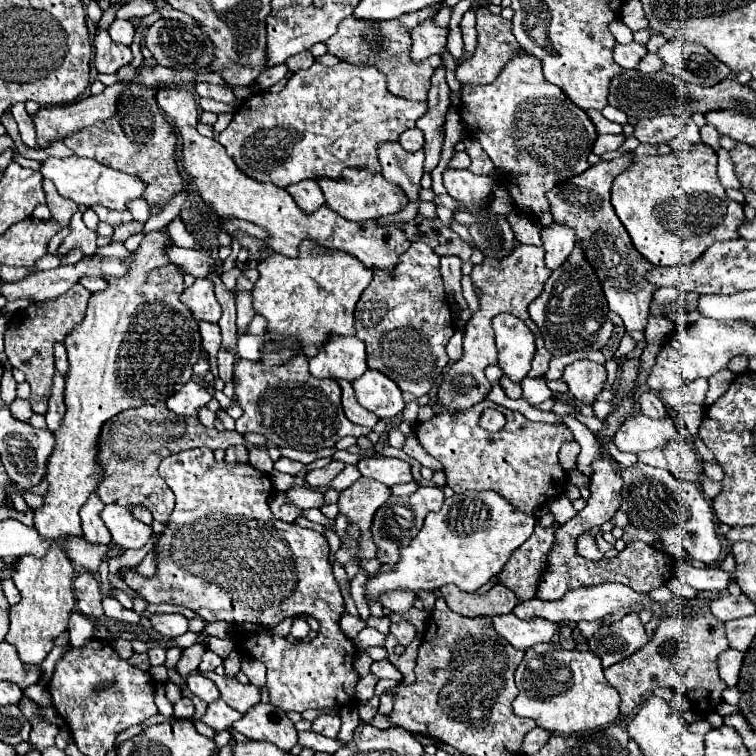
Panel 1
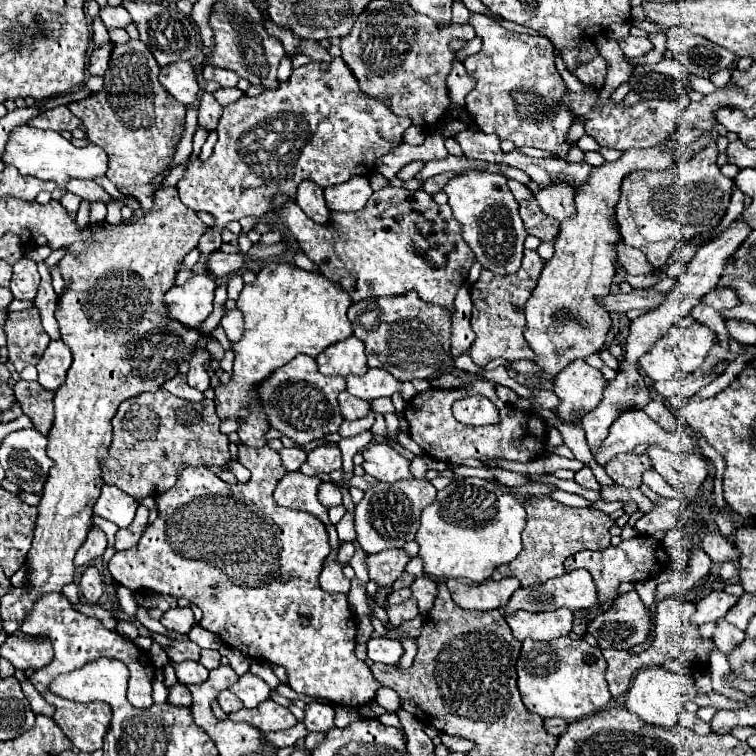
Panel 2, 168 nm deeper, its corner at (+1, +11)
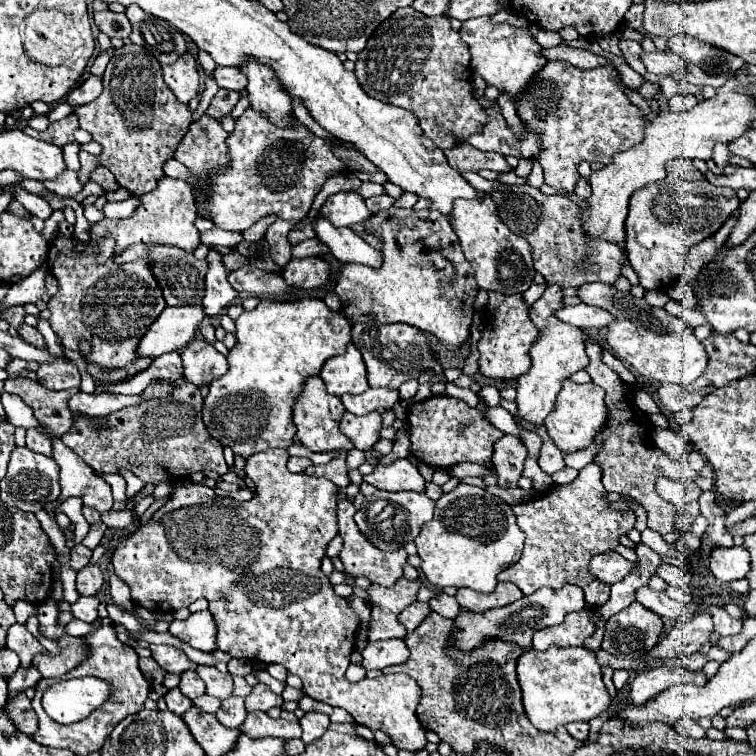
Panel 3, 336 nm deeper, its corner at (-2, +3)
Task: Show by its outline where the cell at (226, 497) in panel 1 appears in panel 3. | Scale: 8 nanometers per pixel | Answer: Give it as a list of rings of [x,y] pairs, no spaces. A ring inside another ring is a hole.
[[[269,450],[269,452],[259,452],[247,458],[245,464],[245,472],[247,478],[253,480],[255,484],[255,494],[249,502],[237,502],[233,498],[221,498],[215,496],[213,490],[205,484],[197,484],[193,480],[183,480],[181,484],[177,484],[169,496],[169,500],[153,514],[153,518],[145,524],[139,526],[137,532],[133,532],[127,540],[121,540],[115,548],[113,554],[113,570],[115,574],[131,588],[131,598],[137,606],[143,606],[147,610],[163,610],[163,612],[175,612],[179,608],[183,608],[183,602],[195,602],[197,598],[207,598],[209,602],[209,612],[215,618],[215,626],[217,626],[217,648],[227,652],[231,658],[243,658],[243,660],[259,660],[263,664],[281,664],[289,670],[289,674],[295,674],[303,680],[303,692],[307,696],[311,696],[313,700],[321,700],[325,704],[331,706],[339,706],[345,708],[353,720],[357,724],[369,726],[371,730],[385,730],[391,738],[393,744],[397,748],[407,748],[411,752],[425,748],[427,740],[425,740],[425,728],[419,724],[417,716],[415,716],[415,708],[421,696],[421,688],[419,684],[405,676],[405,674],[387,674],[379,678],[365,678],[361,682],[349,682],[345,678],[347,666],[349,666],[349,654],[355,648],[355,640],[357,640],[357,630],[359,630],[359,618],[355,616],[355,612],[347,606],[347,602],[337,596],[333,592],[333,586],[329,582],[329,578],[321,572],[321,558],[327,554],[327,544],[337,536],[337,518],[335,518],[335,504],[337,504],[337,486],[325,478],[317,478],[317,476],[309,476],[309,474],[293,474],[287,470],[287,450]]]

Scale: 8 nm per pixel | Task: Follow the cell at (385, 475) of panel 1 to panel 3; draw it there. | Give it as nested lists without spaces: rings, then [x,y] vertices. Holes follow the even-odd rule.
[[[407,458],[395,460],[391,464],[377,464],[371,474],[363,476],[363,480],[387,492],[397,492],[397,490],[423,492],[425,490],[423,476],[419,474],[417,466],[411,464]]]

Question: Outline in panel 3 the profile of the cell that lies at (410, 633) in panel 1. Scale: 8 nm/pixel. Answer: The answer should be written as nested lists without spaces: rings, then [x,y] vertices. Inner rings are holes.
[[[413,602],[413,604],[409,604],[401,614],[399,614],[399,622],[407,628],[407,632],[413,632],[423,620],[425,620],[425,616],[429,614],[429,604],[425,604],[425,602]]]

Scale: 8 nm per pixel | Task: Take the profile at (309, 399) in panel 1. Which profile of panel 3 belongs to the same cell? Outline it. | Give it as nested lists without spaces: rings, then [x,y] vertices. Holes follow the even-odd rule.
[[[309,376],[301,388],[301,396],[297,396],[293,404],[293,422],[297,426],[299,442],[311,452],[333,452],[339,448],[351,450],[353,442],[339,430],[339,420],[343,412],[345,408],[341,406],[341,398],[329,396],[325,390],[325,382],[319,376]]]

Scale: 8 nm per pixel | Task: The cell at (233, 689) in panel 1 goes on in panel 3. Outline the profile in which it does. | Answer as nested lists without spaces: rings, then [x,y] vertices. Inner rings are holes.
[[[255,684],[251,694],[245,698],[245,706],[247,706],[247,712],[253,712],[253,710],[263,710],[267,712],[269,708],[273,706],[281,706],[283,704],[283,698],[273,694],[265,684]]]

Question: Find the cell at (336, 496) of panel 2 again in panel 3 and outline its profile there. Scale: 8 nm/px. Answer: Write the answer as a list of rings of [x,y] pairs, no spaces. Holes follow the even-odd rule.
[[[339,500],[337,502],[337,522],[339,522],[339,534],[343,536],[343,550],[339,554],[341,562],[345,564],[345,572],[353,576],[363,576],[371,580],[373,584],[381,584],[385,588],[391,588],[401,576],[403,576],[403,564],[407,564],[407,552],[397,550],[397,552],[381,552],[377,550],[365,536],[361,536],[355,520],[355,506],[349,500]]]

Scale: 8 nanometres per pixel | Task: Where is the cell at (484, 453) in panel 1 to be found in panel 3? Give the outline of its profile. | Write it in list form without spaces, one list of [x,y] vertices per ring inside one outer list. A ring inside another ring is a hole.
[[[431,396],[423,402],[411,404],[407,408],[407,424],[409,424],[409,440],[411,440],[411,454],[433,468],[449,470],[459,462],[475,462],[475,464],[493,464],[493,444],[505,436],[505,432],[497,430],[487,420],[489,406],[479,398],[479,406],[471,408],[459,398],[451,396]],[[465,422],[467,430],[459,434],[457,424]]]

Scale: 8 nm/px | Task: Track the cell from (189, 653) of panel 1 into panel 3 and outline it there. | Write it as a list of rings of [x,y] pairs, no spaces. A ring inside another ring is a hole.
[[[151,646],[151,652],[153,652],[153,658],[157,660],[157,664],[171,672],[171,674],[181,674],[185,670],[195,670],[197,664],[191,662],[187,658],[187,654],[179,648],[173,648],[173,646]]]

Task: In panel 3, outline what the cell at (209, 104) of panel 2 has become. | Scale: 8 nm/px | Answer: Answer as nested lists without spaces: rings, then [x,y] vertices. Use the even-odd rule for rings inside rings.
[[[207,112],[191,124],[175,152],[175,160],[185,164],[195,176],[225,164],[225,136],[221,122]]]

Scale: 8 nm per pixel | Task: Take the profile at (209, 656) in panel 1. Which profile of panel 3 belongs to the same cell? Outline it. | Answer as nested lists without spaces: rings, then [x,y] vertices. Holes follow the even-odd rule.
[[[203,664],[197,668],[197,674],[199,674],[201,680],[205,682],[207,694],[217,696],[217,698],[221,698],[221,700],[225,700],[225,698],[231,696],[231,688],[233,688],[231,674],[223,674],[223,672],[219,672],[215,666],[203,666]]]

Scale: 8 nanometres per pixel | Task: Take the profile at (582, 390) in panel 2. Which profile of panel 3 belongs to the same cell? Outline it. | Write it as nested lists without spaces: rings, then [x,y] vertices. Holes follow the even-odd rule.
[[[563,380],[563,388],[557,394],[555,408],[545,418],[545,426],[553,442],[563,452],[573,452],[589,446],[591,438],[597,434],[597,430],[607,420],[607,406],[605,406],[605,390],[593,382],[589,384],[577,384],[573,380]]]

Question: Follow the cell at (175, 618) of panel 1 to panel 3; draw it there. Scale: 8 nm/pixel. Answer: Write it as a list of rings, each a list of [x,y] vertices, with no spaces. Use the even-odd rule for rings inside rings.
[[[209,610],[195,612],[187,620],[173,620],[169,626],[169,632],[181,642],[197,650],[211,652],[217,648],[215,646],[215,624],[213,624],[213,616]]]

